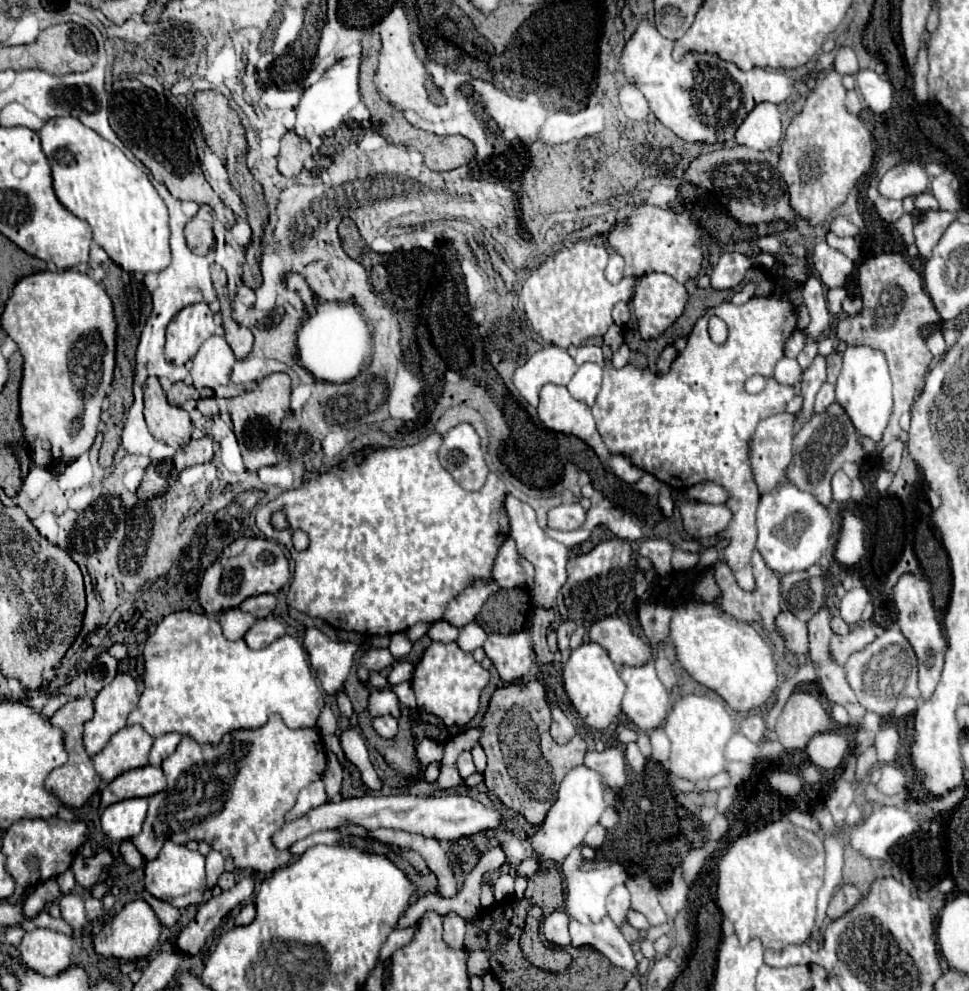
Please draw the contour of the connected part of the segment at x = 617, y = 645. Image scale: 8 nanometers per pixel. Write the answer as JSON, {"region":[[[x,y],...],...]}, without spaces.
{"region":[[[621,618],[597,620],[589,630],[589,640],[601,644],[615,666],[643,666],[653,658],[653,648],[637,636],[629,622]]]}

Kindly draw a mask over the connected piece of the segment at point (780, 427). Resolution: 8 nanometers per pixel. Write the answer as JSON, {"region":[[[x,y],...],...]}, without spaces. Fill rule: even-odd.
{"region":[[[775,414],[759,422],[755,438],[751,442],[751,466],[755,472],[755,482],[759,492],[765,494],[773,490],[785,478],[785,468],[793,458],[793,436],[795,436],[795,416],[793,414]]]}

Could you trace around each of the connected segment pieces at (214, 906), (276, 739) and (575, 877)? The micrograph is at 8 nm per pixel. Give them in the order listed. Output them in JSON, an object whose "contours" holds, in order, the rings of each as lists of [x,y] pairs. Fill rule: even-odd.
{"contours":[[[[245,876],[233,886],[233,890],[221,892],[219,896],[207,900],[205,904],[199,904],[197,916],[177,936],[177,950],[185,950],[185,956],[199,954],[207,938],[229,914],[229,910],[247,902],[253,896],[253,892],[255,892],[255,876]]],[[[271,714],[267,724],[257,730],[235,730],[229,732],[217,746],[197,744],[193,738],[183,736],[175,754],[163,762],[163,772],[167,776],[167,788],[149,798],[149,812],[143,822],[143,830],[133,838],[137,850],[147,858],[157,858],[161,846],[169,840],[185,844],[189,840],[205,840],[211,848],[219,850],[225,858],[233,856],[239,868],[249,868],[255,872],[269,874],[291,860],[289,852],[279,852],[271,836],[283,828],[283,816],[291,810],[301,788],[319,780],[325,770],[325,750],[323,740],[315,728],[311,730],[291,730],[283,724],[279,714]]],[[[573,850],[563,862],[563,874],[567,878],[567,900],[565,900],[565,910],[571,918],[589,924],[589,922],[599,922],[601,918],[607,916],[607,894],[611,892],[613,886],[621,884],[627,880],[625,870],[619,864],[613,864],[603,870],[583,870],[579,864],[579,850]]]]}

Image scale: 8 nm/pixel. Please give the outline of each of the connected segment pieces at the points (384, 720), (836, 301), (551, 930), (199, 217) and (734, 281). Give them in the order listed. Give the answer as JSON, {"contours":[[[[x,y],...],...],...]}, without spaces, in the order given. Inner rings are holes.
{"contours":[[[[381,716],[373,720],[373,728],[381,738],[393,738],[397,734],[397,720],[393,716]]],[[[835,288],[835,290],[829,294],[829,302],[833,302],[833,314],[835,314],[835,316],[839,316],[839,314],[843,312],[841,304],[843,304],[845,298],[847,298],[845,288]]],[[[561,910],[549,914],[543,920],[543,934],[547,938],[547,942],[555,944],[555,946],[569,946],[571,938],[569,938],[569,916]]],[[[201,206],[199,212],[187,222],[185,226],[187,246],[195,252],[205,256],[213,248],[213,210],[209,206]]],[[[727,252],[711,270],[711,286],[717,290],[735,288],[739,282],[743,282],[747,268],[751,268],[751,260],[747,254]]]]}

